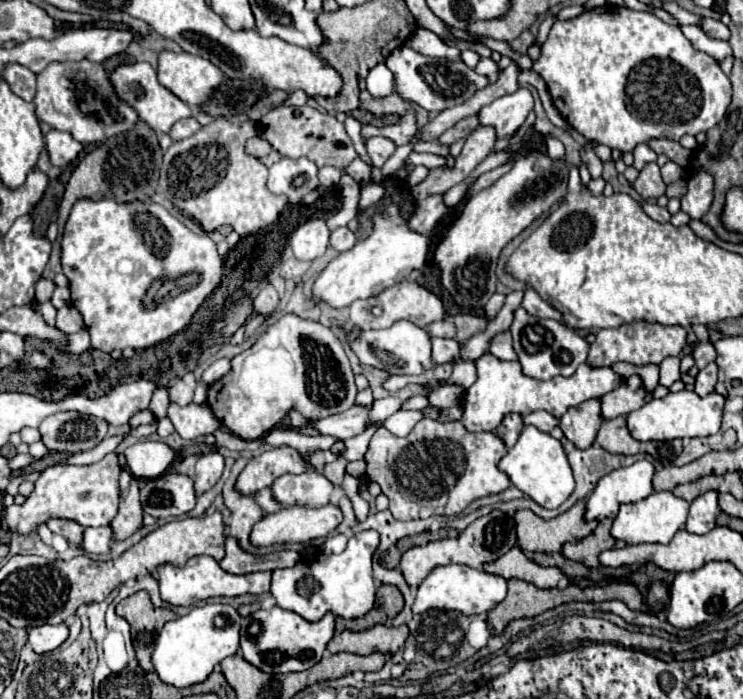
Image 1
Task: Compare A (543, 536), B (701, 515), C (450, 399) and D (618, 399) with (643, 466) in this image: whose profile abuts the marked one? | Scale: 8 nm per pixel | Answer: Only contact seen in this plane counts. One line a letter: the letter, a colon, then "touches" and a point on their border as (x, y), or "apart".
A: touches (584, 513)
B: apart
C: apart
D: apart

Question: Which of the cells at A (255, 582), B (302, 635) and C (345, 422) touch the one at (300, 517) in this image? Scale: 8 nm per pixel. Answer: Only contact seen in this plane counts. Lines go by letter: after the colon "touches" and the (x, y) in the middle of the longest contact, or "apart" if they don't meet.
A: apart
B: apart
C: apart

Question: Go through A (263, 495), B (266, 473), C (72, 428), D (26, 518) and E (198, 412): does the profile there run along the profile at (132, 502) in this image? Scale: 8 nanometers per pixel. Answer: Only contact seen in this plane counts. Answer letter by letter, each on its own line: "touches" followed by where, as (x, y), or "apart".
A: apart
B: apart
C: apart
D: touches (119, 496)
E: apart

